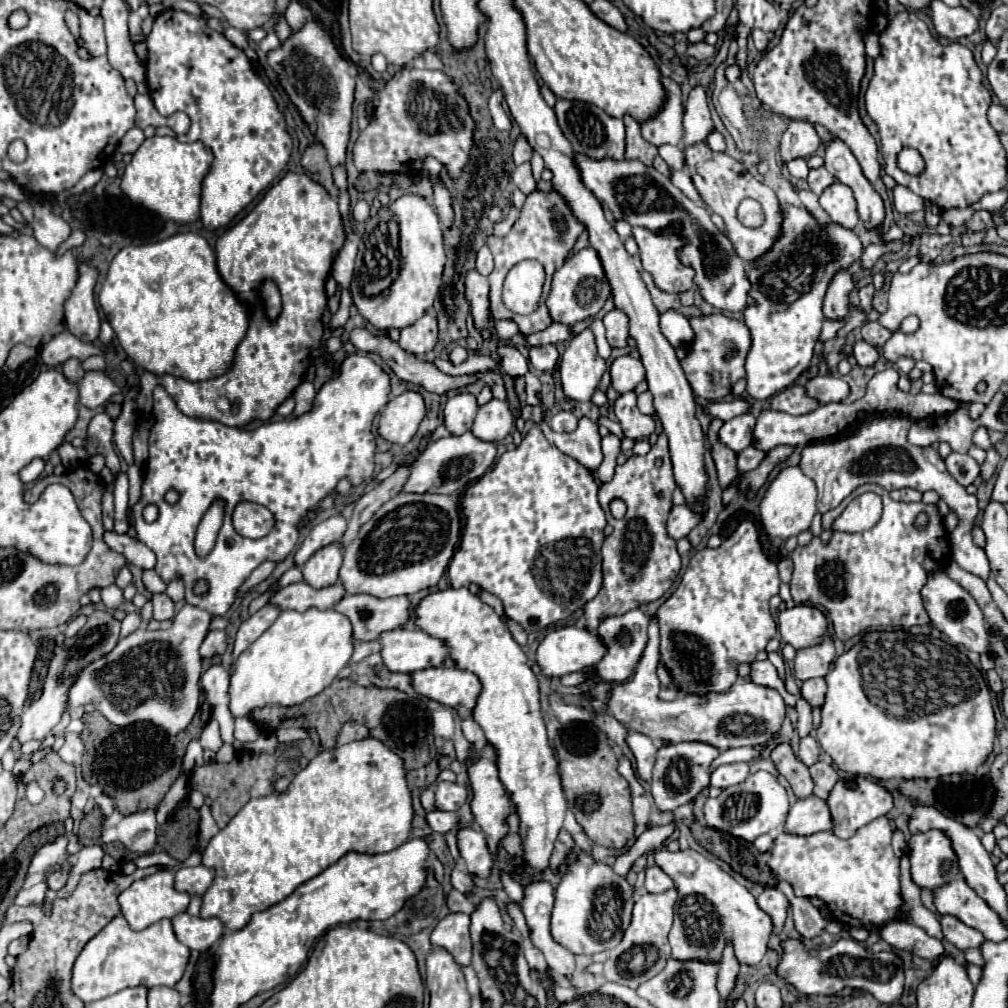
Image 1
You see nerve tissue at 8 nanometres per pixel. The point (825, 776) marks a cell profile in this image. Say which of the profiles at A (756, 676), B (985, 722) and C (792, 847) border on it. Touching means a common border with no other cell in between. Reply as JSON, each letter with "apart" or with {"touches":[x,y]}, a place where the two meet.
{"A":"apart","B":{"touches":[834,766]},"C":"apart"}

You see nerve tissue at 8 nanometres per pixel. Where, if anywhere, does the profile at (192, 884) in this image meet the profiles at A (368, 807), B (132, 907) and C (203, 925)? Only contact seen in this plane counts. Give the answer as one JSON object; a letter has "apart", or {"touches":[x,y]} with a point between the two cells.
{"A":{"touches":[213,877]},"B":{"touches":[180,890]},"C":"apart"}

